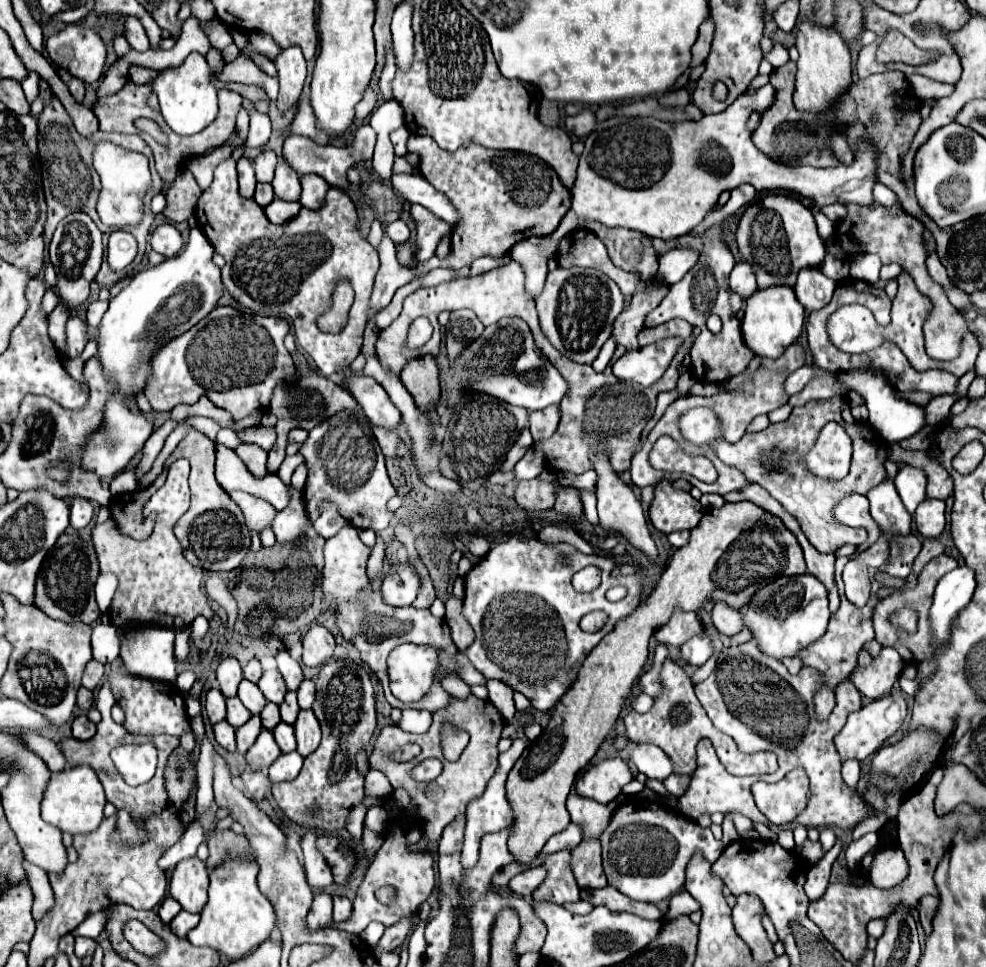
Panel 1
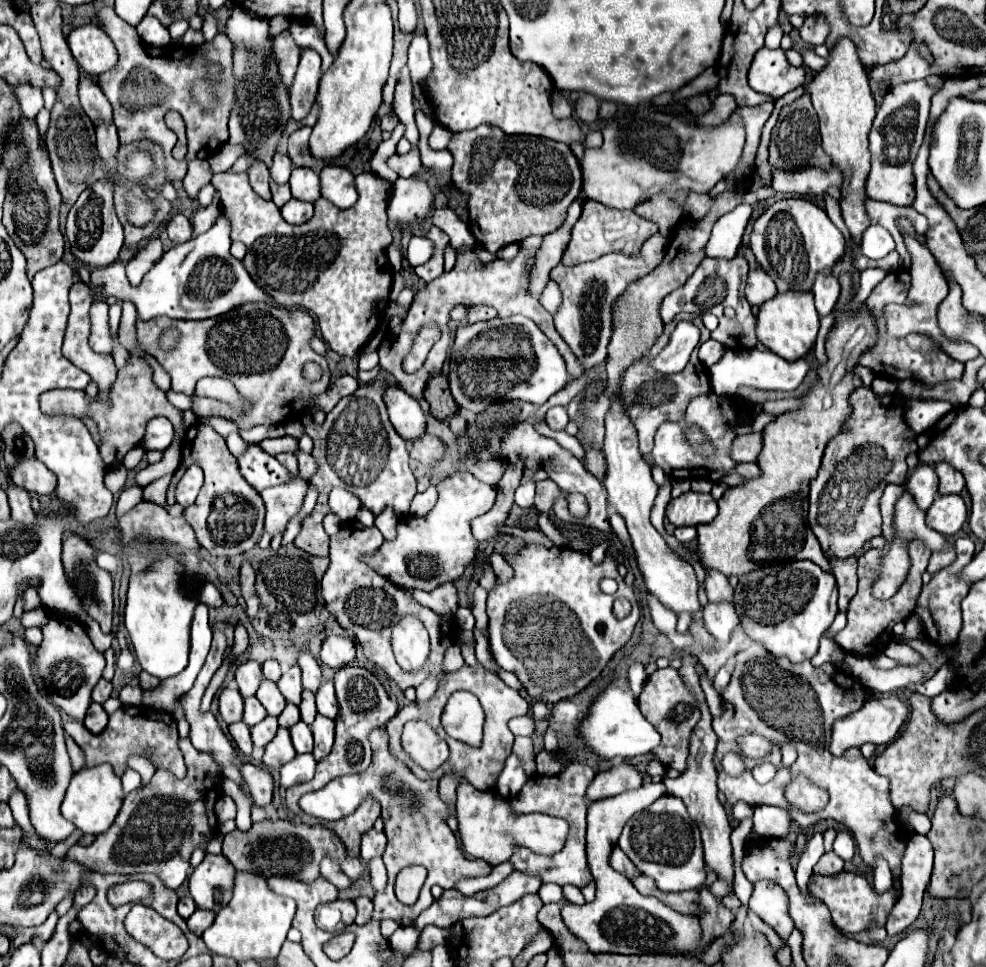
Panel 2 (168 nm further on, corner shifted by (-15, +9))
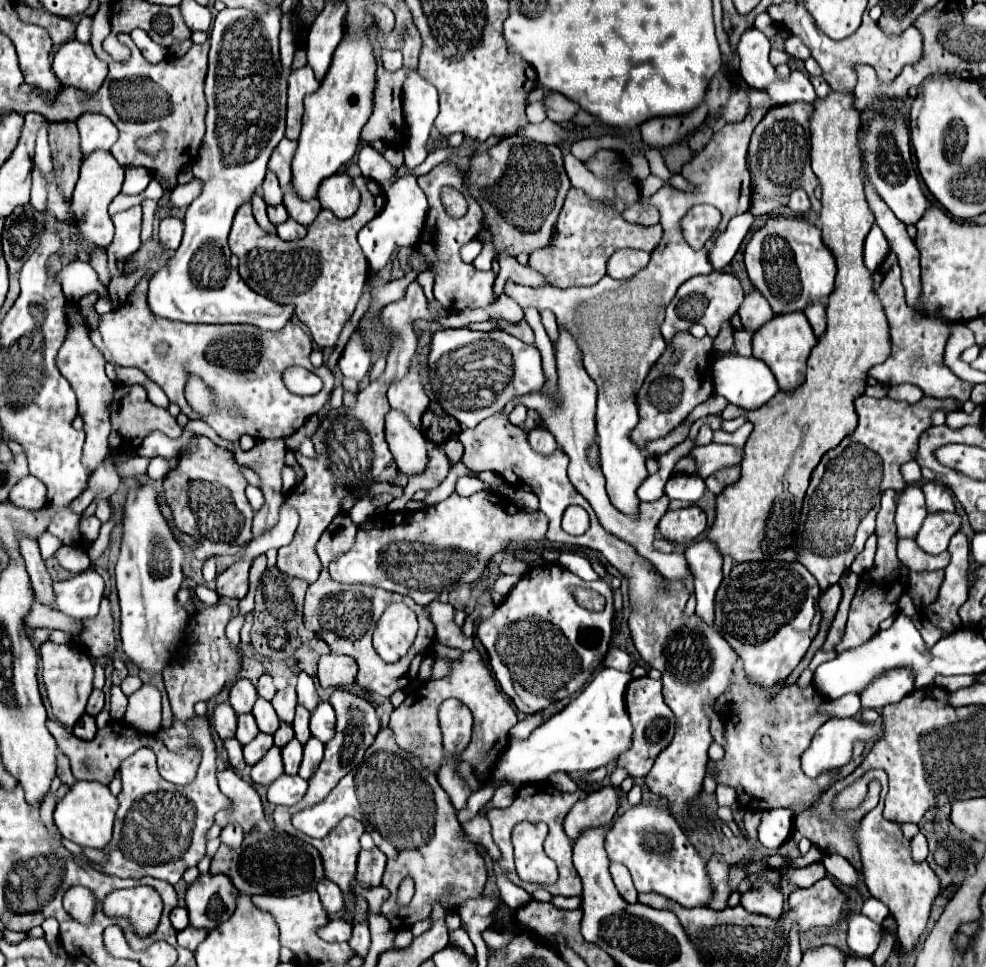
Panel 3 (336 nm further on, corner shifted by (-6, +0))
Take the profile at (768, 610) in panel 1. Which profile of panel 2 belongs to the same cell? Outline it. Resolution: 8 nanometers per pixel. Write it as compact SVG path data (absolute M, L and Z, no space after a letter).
M810 560L784 562L770 568L762 566L758 570L742 574L738 586L734 588L734 608L736 614L740 616L740 626L744 628L748 638L762 644L772 656L788 658L792 664L810 660L816 654L822 634L828 630L828 626L834 622L838 614L836 600L838 600L838 592L836 592L834 576L824 572L820 566L816 566Z

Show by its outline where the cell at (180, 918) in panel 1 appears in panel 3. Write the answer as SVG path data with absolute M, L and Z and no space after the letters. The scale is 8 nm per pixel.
M189 925L187 929L183 929L183 931L177 933L179 945L185 947L185 949L189 949L189 951L195 951L195 947L197 947L205 937L207 937L207 931L205 931L205 929L195 929L193 925Z

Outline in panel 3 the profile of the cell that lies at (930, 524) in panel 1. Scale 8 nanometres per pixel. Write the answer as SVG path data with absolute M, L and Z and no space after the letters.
M947 511L929 513L915 541L923 551L939 555L941 551L947 549L949 539L959 531L959 527L961 527L961 517L957 513L947 513Z

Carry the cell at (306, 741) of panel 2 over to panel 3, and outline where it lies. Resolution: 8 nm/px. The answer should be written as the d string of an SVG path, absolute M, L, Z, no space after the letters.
M297 739L289 741L283 747L283 763L285 763L285 773L287 775L295 775L299 771L301 757L303 757L303 745Z

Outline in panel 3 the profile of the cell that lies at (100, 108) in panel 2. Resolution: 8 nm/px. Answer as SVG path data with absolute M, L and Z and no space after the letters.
M83 113L77 119L79 135L81 135L81 151L89 155L95 149L109 151L117 141L117 127L103 115L97 113Z

